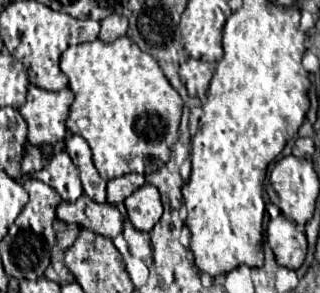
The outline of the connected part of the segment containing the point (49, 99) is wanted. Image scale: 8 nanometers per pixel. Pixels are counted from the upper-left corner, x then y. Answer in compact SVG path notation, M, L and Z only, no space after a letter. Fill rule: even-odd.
M29 85L27 103L19 107L21 117L27 121L27 141L33 145L63 141L67 133L65 121L71 103L73 103L73 93L69 87L53 93Z

